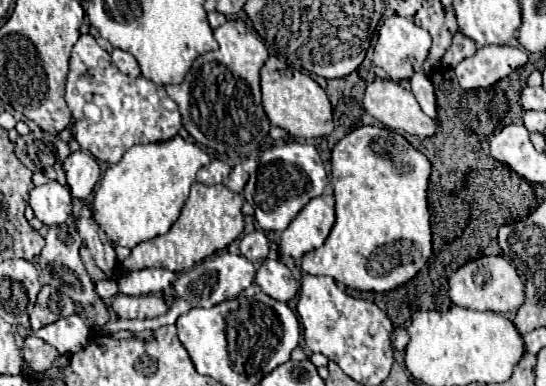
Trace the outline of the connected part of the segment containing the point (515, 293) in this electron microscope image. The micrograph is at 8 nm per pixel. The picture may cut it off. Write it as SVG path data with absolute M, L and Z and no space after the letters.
M481 256L453 272L449 278L449 298L452 304L463 308L509 314L523 304L523 280L519 278L515 266L509 264L503 256Z

